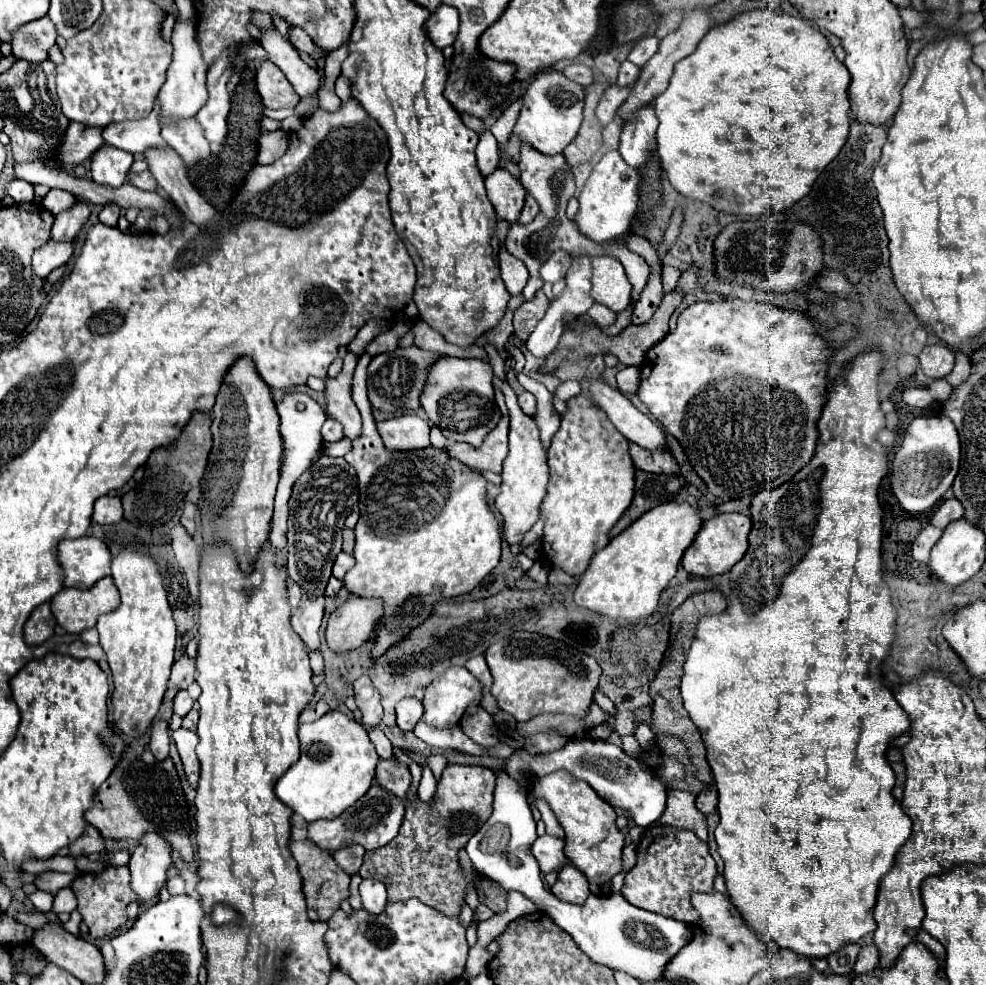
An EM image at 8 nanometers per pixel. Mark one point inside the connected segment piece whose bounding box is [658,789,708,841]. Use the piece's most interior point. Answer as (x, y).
(681, 811)

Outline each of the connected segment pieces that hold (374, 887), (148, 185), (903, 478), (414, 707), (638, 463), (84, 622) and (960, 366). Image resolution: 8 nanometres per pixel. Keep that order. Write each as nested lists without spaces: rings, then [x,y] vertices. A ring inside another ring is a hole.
[[[364,878],[360,883],[360,895],[362,895],[362,907],[370,913],[382,913],[388,899],[386,899],[386,887],[378,879]]]
[[[144,171],[138,175],[128,175],[128,183],[136,185],[138,189],[144,189],[144,191],[156,191],[156,187],[158,187],[158,183],[150,171]]]
[[[940,415],[940,417],[916,417],[892,461],[892,491],[900,505],[908,513],[922,513],[934,507],[936,501],[950,489],[960,465],[960,439],[954,423]]]
[[[404,697],[396,705],[396,717],[398,717],[398,727],[402,731],[412,731],[416,723],[422,719],[422,703],[416,697]]]
[[[630,443],[630,457],[634,461],[634,467],[650,471],[650,473],[666,473],[674,475],[678,473],[678,463],[666,449],[648,451],[636,443]]]
[[[112,577],[100,579],[92,589],[86,589],[86,591],[82,591],[82,589],[62,589],[52,599],[52,611],[54,611],[58,625],[62,629],[66,629],[66,633],[72,633],[72,635],[78,635],[86,629],[92,629],[100,615],[112,613],[118,605],[120,605],[120,595],[118,595],[118,589],[116,589]]]
[[[956,357],[956,365],[954,365],[952,373],[946,375],[944,379],[946,379],[952,387],[956,387],[956,385],[960,385],[962,381],[966,381],[968,375],[970,375],[970,359],[968,359],[968,357]]]

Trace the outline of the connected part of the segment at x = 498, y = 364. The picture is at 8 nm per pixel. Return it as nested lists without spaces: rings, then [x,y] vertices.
[[[486,344],[484,346],[486,353],[488,353],[488,362],[491,363],[494,374],[500,379],[506,381],[506,373],[504,370],[504,361],[499,356],[496,348],[491,344]]]

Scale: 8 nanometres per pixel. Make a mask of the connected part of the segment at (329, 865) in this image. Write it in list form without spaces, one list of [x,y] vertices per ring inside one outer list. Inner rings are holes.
[[[290,841],[290,851],[298,863],[298,871],[304,881],[304,897],[308,905],[308,917],[312,921],[328,921],[334,911],[340,907],[340,901],[348,897],[348,885],[350,885],[350,875],[344,873],[336,861],[332,859],[330,851],[322,851],[318,845],[312,841]]]

